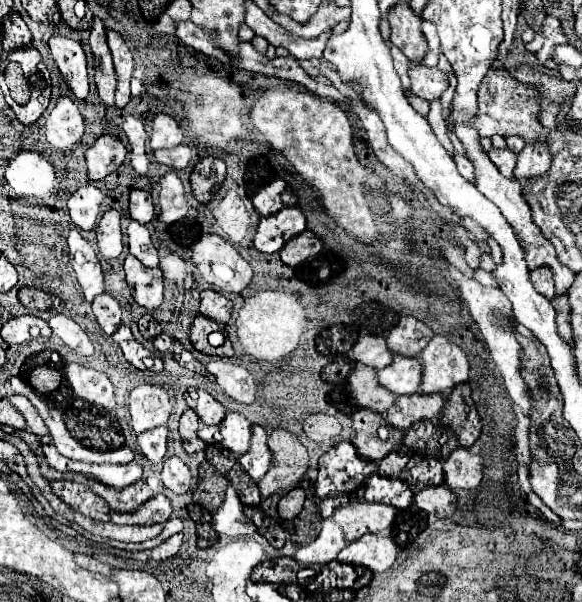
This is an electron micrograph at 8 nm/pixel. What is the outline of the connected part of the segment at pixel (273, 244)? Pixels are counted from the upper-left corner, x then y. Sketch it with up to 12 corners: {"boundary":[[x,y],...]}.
{"boundary":[[301,207],[261,217],[255,249],[279,251],[305,231]]}

